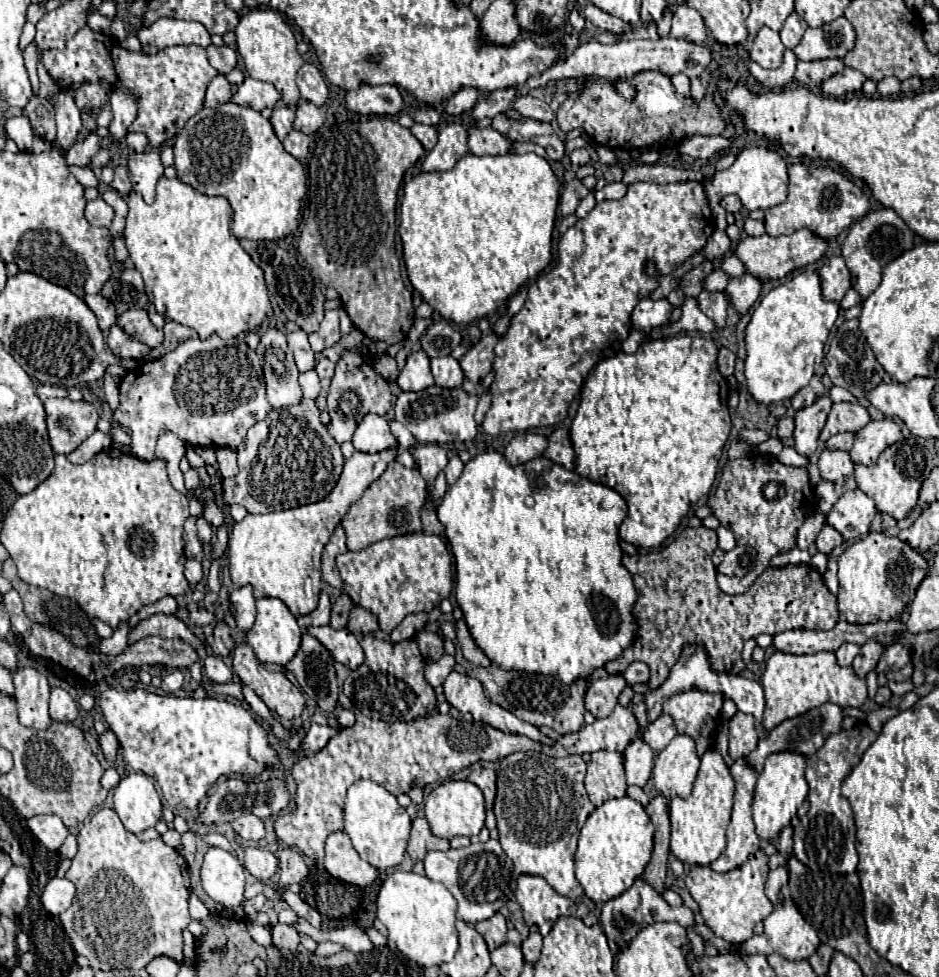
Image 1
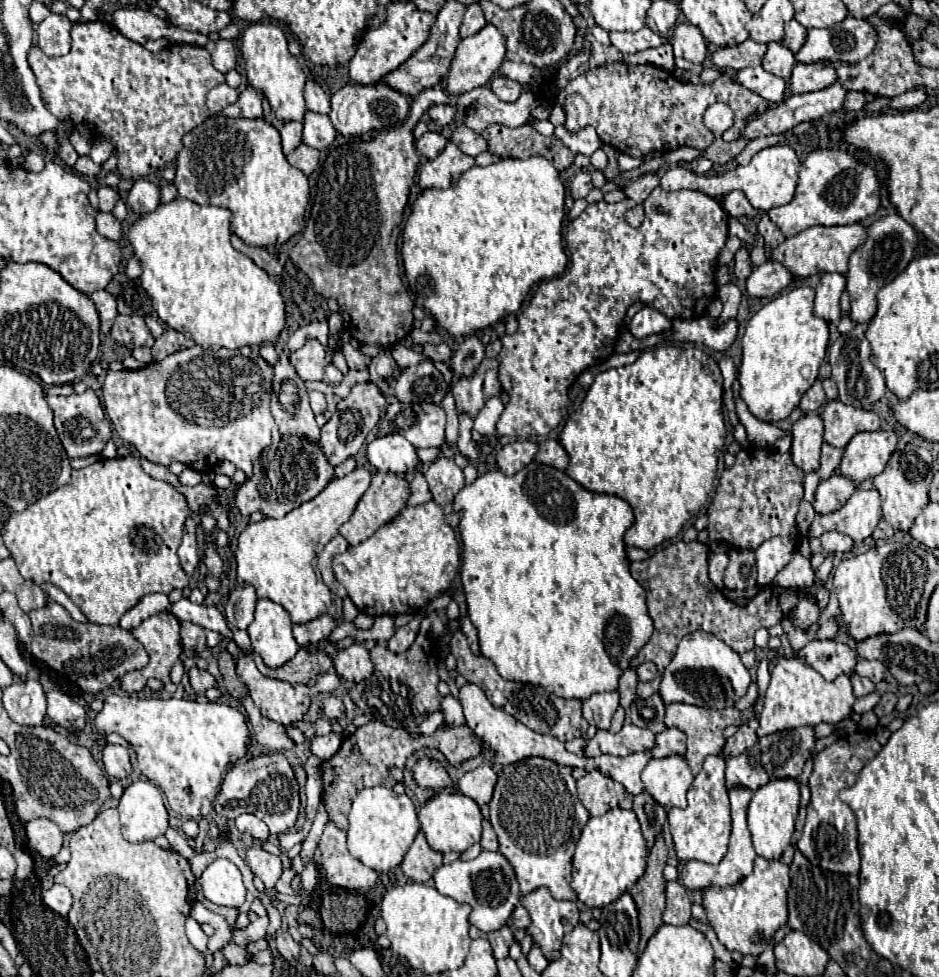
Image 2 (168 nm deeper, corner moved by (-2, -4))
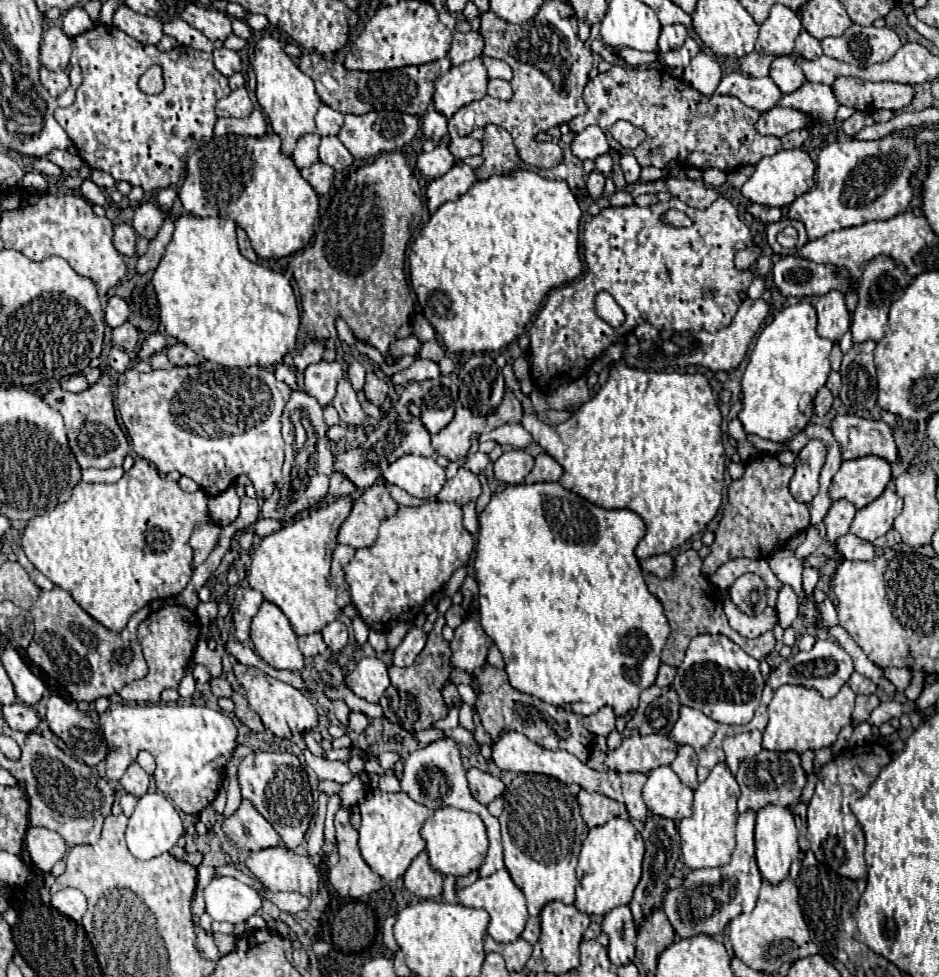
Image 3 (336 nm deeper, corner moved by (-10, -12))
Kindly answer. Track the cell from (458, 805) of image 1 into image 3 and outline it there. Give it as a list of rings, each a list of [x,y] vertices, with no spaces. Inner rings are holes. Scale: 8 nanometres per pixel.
[[[441,807],[437,809],[421,827],[421,837],[427,843],[427,855],[429,865],[433,871],[453,877],[469,875],[471,871],[477,871],[487,855],[487,829],[479,815],[453,809],[453,807]]]

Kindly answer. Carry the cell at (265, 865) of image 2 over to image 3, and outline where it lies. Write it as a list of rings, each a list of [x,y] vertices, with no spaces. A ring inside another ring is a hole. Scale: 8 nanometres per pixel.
[[[273,847],[249,853],[245,865],[269,891],[297,891],[309,897],[319,893],[319,871],[309,855]]]

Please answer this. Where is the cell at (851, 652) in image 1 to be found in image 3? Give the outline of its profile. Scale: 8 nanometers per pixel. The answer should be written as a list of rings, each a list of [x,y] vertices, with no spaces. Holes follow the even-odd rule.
[[[817,639],[811,651],[799,651],[797,655],[791,655],[789,659],[783,659],[777,669],[771,671],[767,683],[773,689],[779,689],[781,685],[801,685],[809,689],[817,689],[825,699],[839,693],[839,689],[847,683],[847,679],[853,673],[853,661],[851,657],[831,639]]]

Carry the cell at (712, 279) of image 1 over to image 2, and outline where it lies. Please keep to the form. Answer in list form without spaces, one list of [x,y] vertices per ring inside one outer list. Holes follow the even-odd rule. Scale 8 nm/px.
[[[741,247],[735,253],[735,267],[733,267],[733,275],[737,281],[745,281],[751,273],[751,265],[749,265],[749,251],[747,248]]]

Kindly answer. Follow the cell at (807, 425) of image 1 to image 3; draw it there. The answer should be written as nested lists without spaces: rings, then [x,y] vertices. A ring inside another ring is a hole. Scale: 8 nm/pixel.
[[[811,439],[795,459],[795,475],[789,481],[791,495],[801,503],[811,503],[819,491],[819,473],[825,463],[825,445]]]

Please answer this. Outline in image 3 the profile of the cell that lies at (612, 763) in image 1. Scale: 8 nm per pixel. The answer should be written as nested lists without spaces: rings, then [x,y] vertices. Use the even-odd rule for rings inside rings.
[[[579,791],[577,793],[577,803],[581,807],[581,817],[589,829],[597,825],[605,825],[613,817],[627,817],[625,805],[601,795],[601,793],[589,793],[589,791]]]

